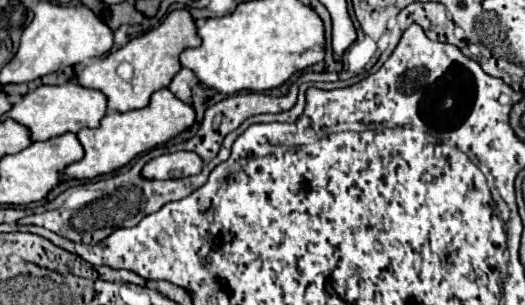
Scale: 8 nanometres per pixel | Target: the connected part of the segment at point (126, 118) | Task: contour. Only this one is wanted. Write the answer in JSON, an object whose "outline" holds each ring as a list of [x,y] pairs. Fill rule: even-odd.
{"outline":[[[161,88],[151,96],[149,106],[141,110],[129,110],[129,112],[107,112],[101,120],[99,128],[83,128],[77,138],[85,148],[85,156],[79,162],[73,162],[63,170],[65,178],[77,178],[77,180],[89,180],[95,176],[109,174],[127,162],[131,162],[135,156],[169,142],[177,134],[189,130],[195,124],[195,110],[191,104],[181,102],[169,88]]]}

